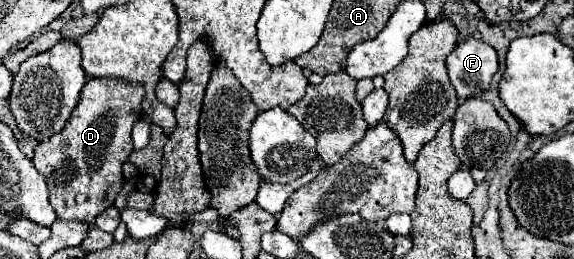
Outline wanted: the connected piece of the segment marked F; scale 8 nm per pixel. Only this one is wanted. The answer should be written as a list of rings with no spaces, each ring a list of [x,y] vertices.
[[[469,37],[447,57],[447,71],[459,101],[479,97],[489,89],[493,75],[499,71],[497,53],[485,41]]]

